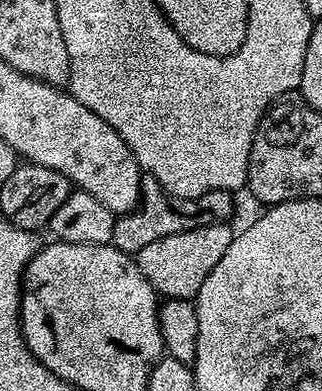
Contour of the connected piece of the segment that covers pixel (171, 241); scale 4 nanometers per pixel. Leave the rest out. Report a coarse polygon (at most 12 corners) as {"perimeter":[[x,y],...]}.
{"perimeter":[[179,228],[136,255],[163,298],[197,298],[235,230]]}

